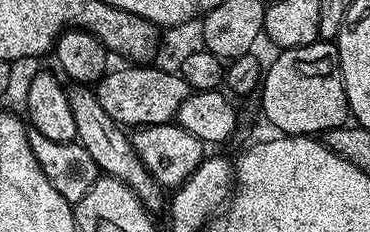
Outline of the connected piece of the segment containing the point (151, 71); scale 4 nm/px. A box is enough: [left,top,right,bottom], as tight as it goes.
[97,65,189,129]

